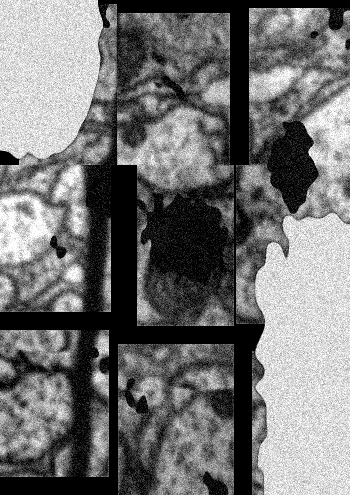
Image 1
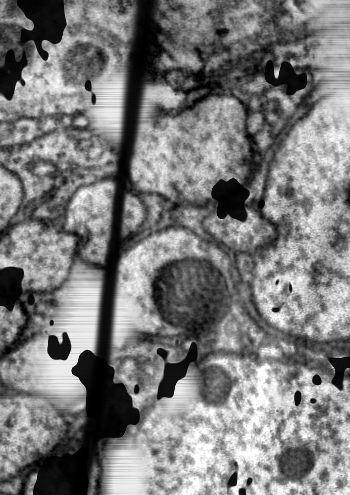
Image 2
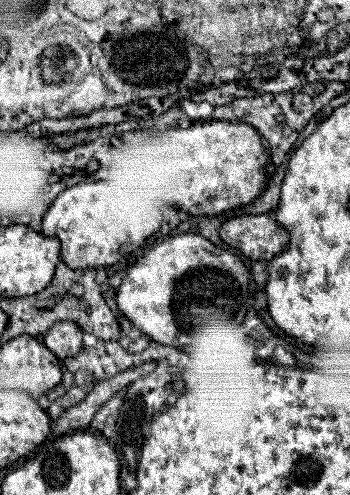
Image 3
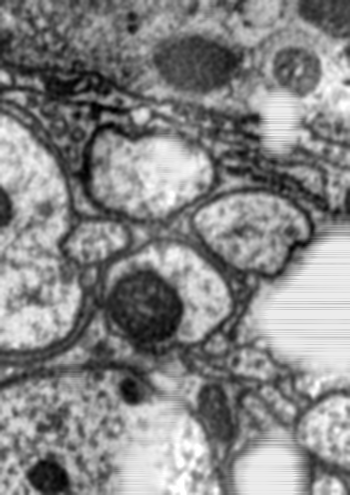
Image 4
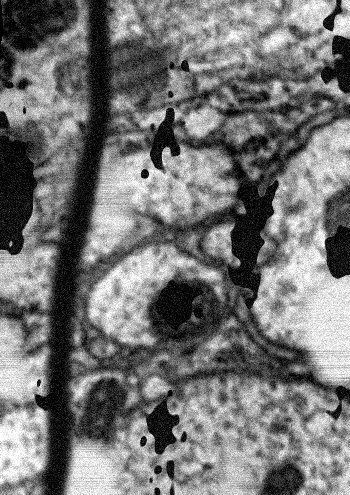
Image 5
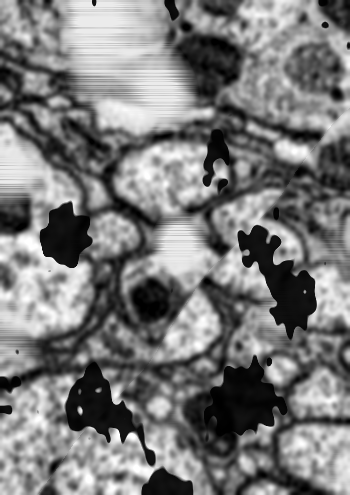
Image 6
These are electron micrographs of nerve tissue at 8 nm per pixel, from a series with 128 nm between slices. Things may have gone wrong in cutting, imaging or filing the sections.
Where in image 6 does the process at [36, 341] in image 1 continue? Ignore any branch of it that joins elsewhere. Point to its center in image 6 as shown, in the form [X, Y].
[322, 395]

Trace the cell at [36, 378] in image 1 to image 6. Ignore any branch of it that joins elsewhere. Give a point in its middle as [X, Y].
[334, 458]

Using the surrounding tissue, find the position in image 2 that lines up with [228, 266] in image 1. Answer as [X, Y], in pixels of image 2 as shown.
[245, 272]

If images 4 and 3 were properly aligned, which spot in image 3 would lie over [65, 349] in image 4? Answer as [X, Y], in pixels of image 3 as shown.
[284, 349]

